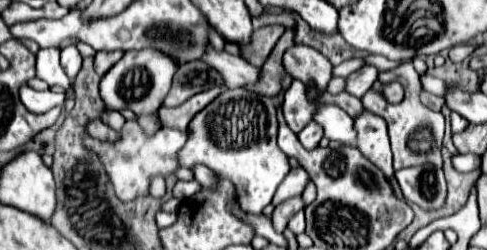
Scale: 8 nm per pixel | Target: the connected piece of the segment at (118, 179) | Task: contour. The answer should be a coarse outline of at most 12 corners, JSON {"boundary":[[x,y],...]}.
{"boundary":[[127,120],[117,142],[87,134],[121,202],[149,194],[175,176],[181,130],[147,134]]}

